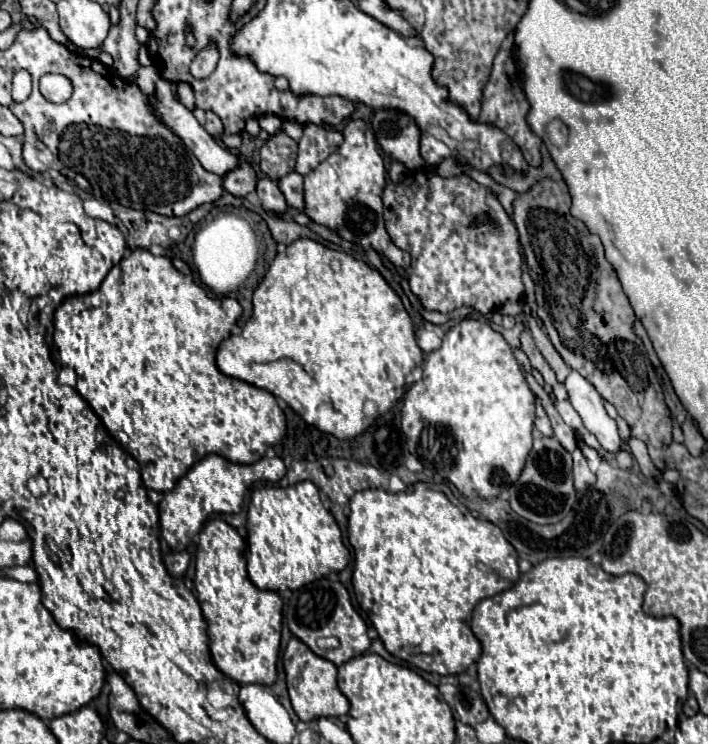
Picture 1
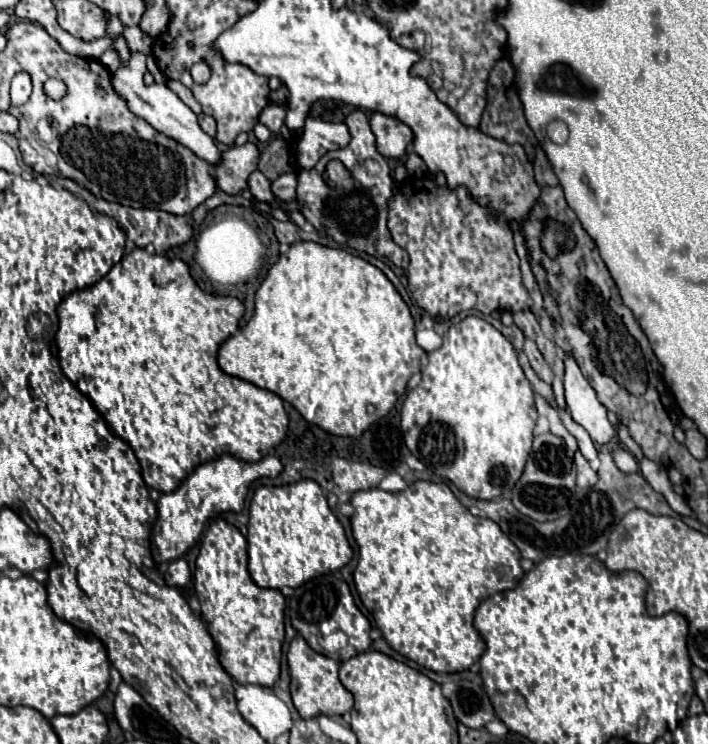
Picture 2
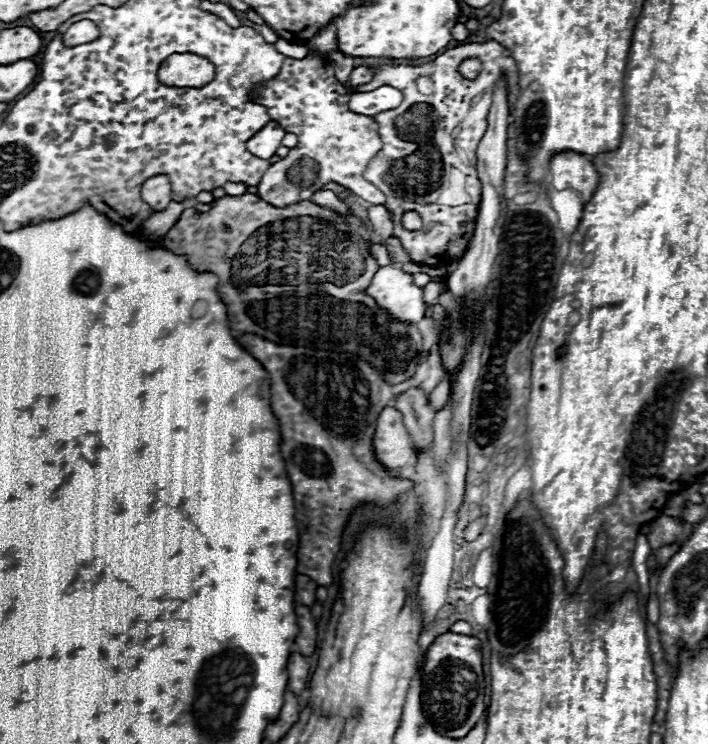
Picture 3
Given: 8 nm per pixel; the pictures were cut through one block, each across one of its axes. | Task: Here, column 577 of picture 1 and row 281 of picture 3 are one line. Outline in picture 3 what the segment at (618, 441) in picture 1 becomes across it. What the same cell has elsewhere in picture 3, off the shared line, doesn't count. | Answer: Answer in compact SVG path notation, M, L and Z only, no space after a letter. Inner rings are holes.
M396 266L380 268L366 288L366 294L372 296L392 320L414 324L424 318L426 304L422 300L422 288L412 284L412 274L404 274Z

